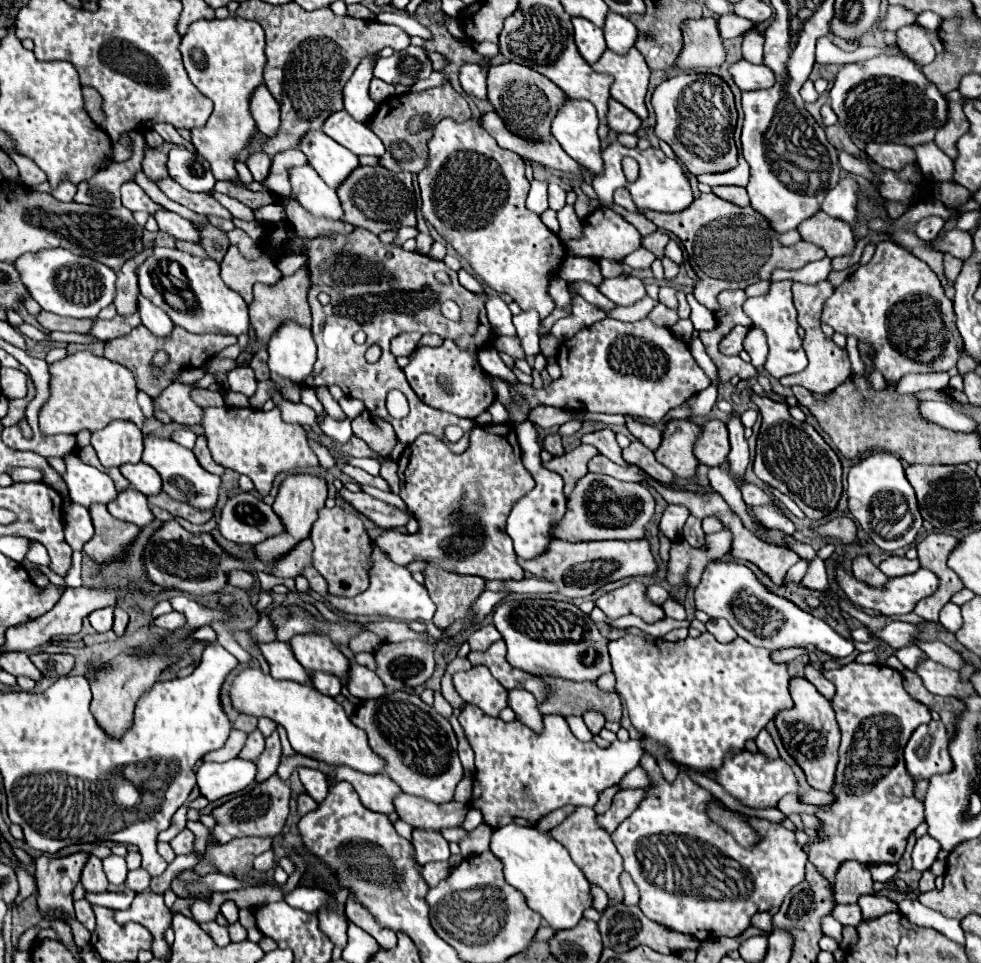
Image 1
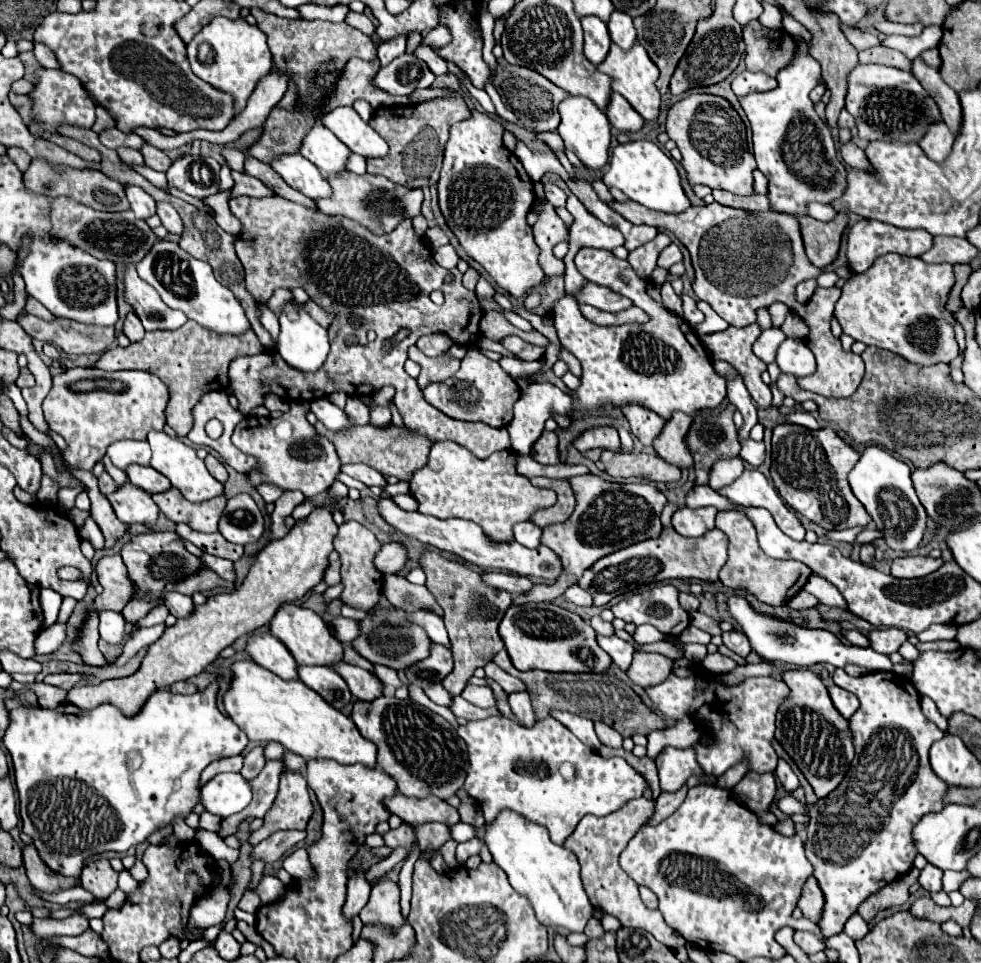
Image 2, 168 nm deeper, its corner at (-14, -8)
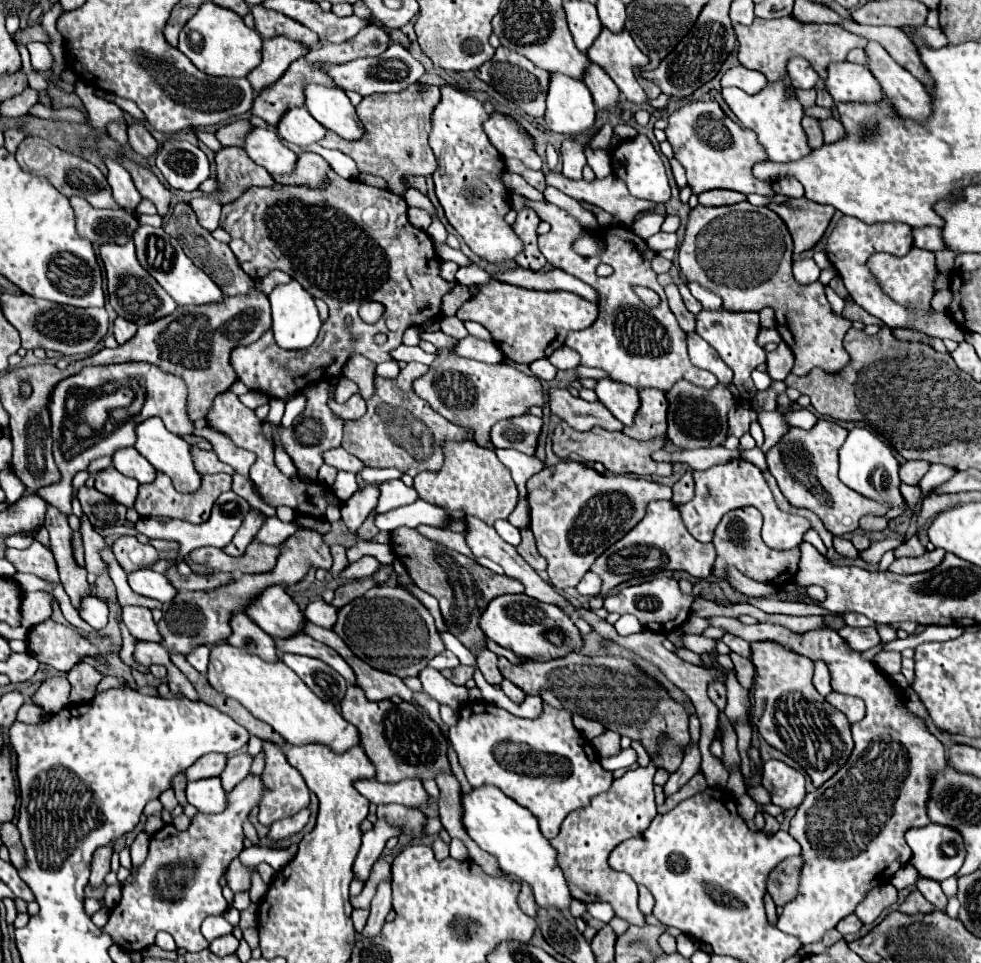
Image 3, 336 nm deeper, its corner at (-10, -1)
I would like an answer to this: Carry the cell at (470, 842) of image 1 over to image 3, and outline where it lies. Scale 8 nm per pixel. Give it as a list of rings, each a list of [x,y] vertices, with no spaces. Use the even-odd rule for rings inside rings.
[[[452,839],[452,843],[450,843],[450,857],[458,859],[458,861],[466,861],[468,859],[468,849],[458,839]]]

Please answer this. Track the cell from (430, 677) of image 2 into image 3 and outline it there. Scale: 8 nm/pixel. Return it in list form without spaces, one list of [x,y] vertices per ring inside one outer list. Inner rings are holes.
[[[444,651],[444,653],[436,655],[428,665],[430,665],[430,667],[434,667],[434,669],[446,669],[446,667],[458,667],[458,665],[460,665],[460,661],[458,661],[458,657],[456,657],[454,653]]]

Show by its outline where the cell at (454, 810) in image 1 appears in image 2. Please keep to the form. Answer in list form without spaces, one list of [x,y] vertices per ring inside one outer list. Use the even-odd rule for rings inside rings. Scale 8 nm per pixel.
[[[402,794],[392,796],[386,800],[386,808],[390,808],[392,814],[400,816],[404,822],[412,826],[422,826],[428,822],[442,822],[448,826],[454,826],[460,822],[460,814],[456,808],[452,808],[448,802],[438,800],[436,796],[428,798],[408,798]]]

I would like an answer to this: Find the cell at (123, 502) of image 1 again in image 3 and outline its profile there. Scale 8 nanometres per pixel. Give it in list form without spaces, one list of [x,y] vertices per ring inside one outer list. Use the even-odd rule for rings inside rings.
[[[114,467],[110,469],[102,469],[102,473],[94,475],[94,487],[98,491],[102,491],[104,495],[112,497],[114,501],[132,507],[138,495],[138,481],[136,479],[128,479],[122,473],[118,473]]]

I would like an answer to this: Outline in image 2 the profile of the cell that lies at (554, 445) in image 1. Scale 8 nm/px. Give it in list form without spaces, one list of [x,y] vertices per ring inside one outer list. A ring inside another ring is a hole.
[[[544,432],[538,442],[532,448],[534,460],[540,464],[558,464],[560,462],[560,450],[558,450],[558,436],[556,432]]]

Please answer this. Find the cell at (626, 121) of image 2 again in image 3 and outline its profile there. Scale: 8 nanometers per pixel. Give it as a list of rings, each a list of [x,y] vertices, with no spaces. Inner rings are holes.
[[[590,63],[588,69],[586,69],[586,75],[582,79],[586,83],[586,87],[590,89],[592,97],[594,97],[594,103],[600,107],[600,109],[610,109],[618,103],[618,95],[620,91],[616,89],[616,83],[610,79],[610,75],[598,67],[596,63]]]

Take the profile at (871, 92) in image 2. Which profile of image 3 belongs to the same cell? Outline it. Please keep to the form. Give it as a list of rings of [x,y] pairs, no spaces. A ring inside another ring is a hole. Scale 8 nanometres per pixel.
[[[848,61],[828,65],[824,89],[832,95],[834,103],[838,101],[874,103],[886,97],[866,65],[856,65]]]

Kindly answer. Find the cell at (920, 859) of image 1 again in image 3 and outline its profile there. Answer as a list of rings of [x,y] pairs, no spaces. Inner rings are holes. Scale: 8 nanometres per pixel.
[[[918,879],[918,881],[916,881],[916,887],[918,887],[918,889],[922,891],[922,895],[934,905],[936,911],[946,911],[948,899],[946,899],[940,883],[936,883],[936,881],[926,881],[926,879]]]

